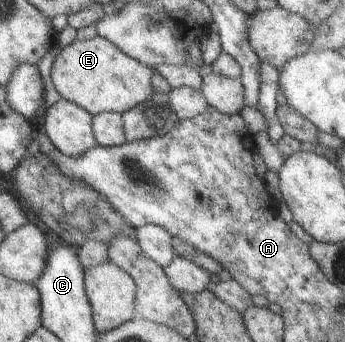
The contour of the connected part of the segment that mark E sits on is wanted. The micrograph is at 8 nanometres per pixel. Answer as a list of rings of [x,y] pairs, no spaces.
[[[98,35],[88,40],[74,39],[59,50],[50,68],[52,86],[60,99],[73,102],[92,116],[103,112],[123,113],[144,102],[153,91],[150,84],[153,73],[149,66],[128,58]]]

